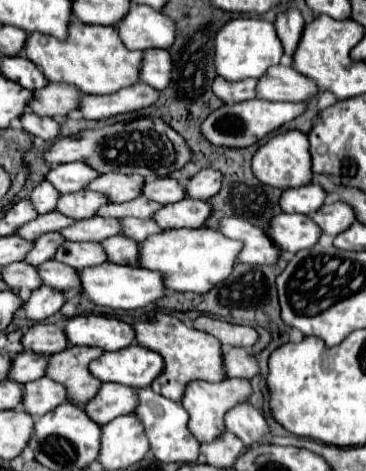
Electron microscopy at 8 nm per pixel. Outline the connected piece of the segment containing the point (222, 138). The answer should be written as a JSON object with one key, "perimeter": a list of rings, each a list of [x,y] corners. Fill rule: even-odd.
{"perimeter":[[[245,100],[239,104],[225,104],[217,110],[213,110],[205,122],[201,124],[201,134],[211,142],[213,146],[227,146],[227,148],[245,148],[255,144],[257,140],[265,138],[269,132],[277,130],[285,122],[291,122],[305,110],[305,104],[301,102],[267,102],[267,100]]]}

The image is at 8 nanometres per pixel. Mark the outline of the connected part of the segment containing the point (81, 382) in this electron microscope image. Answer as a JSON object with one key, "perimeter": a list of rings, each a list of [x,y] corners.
{"perimeter":[[[69,346],[63,352],[47,356],[45,376],[63,384],[67,390],[67,400],[75,406],[83,406],[91,396],[97,394],[101,382],[87,370],[89,362],[99,358],[103,352],[99,348]]]}

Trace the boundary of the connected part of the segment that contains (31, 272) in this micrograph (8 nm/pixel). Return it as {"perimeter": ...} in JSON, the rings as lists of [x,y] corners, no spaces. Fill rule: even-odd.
{"perimeter":[[[13,262],[3,268],[1,280],[11,288],[21,292],[21,300],[25,301],[35,288],[41,286],[39,276],[35,274],[35,266],[29,266],[25,262]]]}

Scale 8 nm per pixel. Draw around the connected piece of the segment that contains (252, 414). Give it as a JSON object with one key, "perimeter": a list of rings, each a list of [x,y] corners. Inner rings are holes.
{"perimeter":[[[249,400],[239,402],[225,414],[225,426],[229,432],[239,436],[245,446],[259,444],[259,440],[269,434],[263,412],[255,408]]]}

